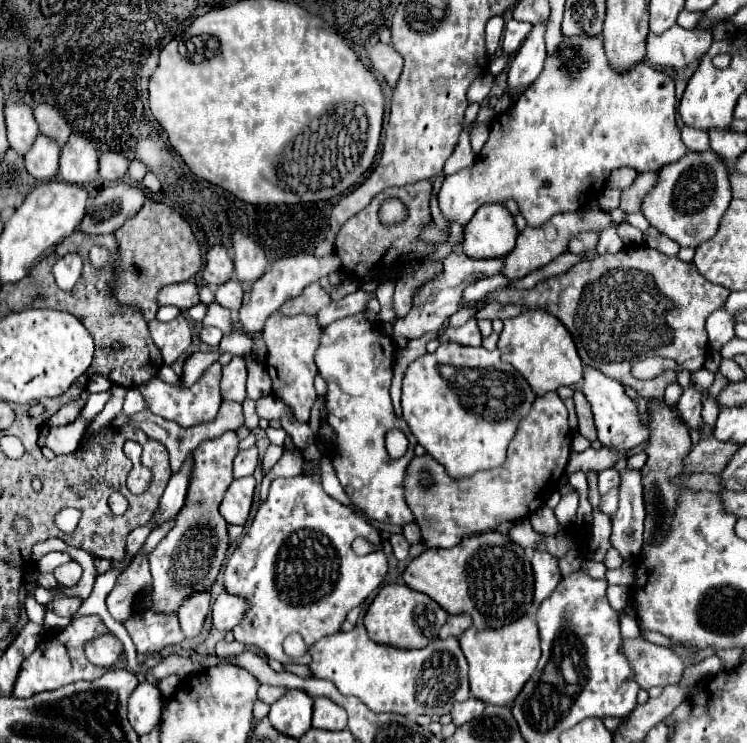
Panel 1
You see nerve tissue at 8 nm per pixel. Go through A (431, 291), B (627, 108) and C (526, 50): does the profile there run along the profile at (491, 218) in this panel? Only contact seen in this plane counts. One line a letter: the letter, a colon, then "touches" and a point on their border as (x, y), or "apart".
A: touches (478, 258)
B: touches (480, 207)
C: apart

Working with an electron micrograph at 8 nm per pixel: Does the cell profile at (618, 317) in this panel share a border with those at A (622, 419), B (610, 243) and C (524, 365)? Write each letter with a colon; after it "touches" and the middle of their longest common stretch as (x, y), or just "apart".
A: touches (605, 374)
B: touches (610, 252)
C: touches (564, 326)

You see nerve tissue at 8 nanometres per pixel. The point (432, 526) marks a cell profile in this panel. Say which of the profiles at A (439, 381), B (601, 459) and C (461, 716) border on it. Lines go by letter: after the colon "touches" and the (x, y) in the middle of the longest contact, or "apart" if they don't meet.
A: touches (487, 468)
B: touches (567, 462)
C: apart

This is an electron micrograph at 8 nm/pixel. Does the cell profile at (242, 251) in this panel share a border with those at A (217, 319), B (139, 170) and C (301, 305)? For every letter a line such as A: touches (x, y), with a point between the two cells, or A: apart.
A: apart
B: apart
C: apart

